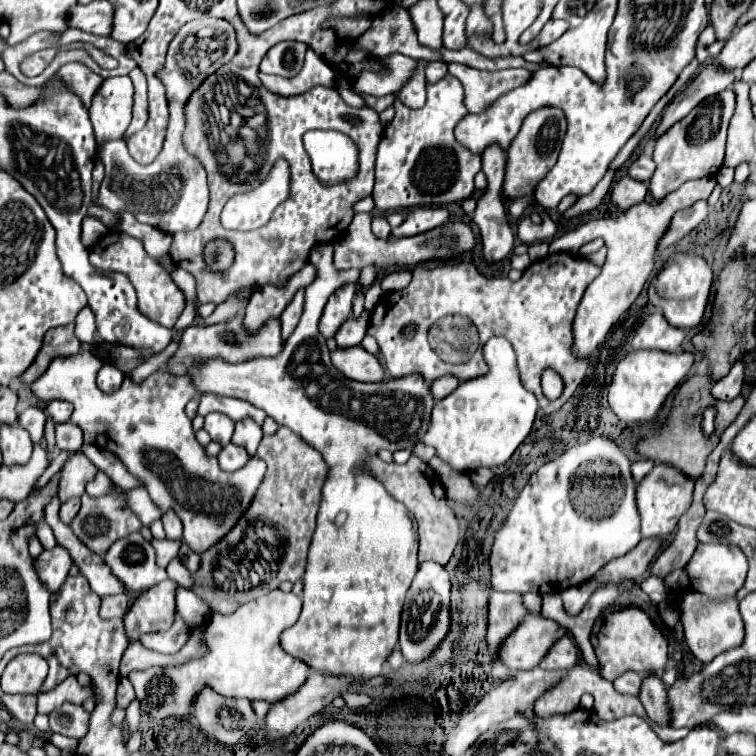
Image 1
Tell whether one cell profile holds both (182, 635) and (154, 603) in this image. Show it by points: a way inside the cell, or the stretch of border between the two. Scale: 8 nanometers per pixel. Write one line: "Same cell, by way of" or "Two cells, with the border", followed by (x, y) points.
Two cells, with the border (140, 641), (143, 635), (169, 630), (173, 621), (177, 620), (177, 616)

